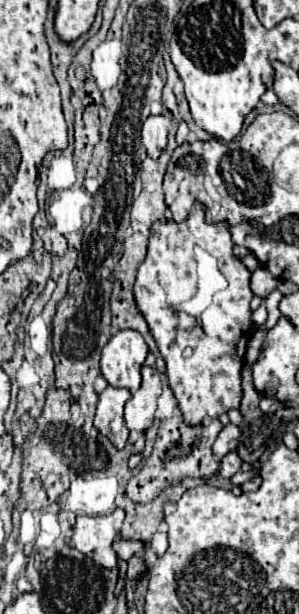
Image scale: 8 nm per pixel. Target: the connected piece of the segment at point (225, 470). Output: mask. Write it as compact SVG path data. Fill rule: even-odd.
M230 452L220 462L220 476L222 478L232 478L240 470L240 466L242 466L242 460L238 458L238 454L236 452Z

